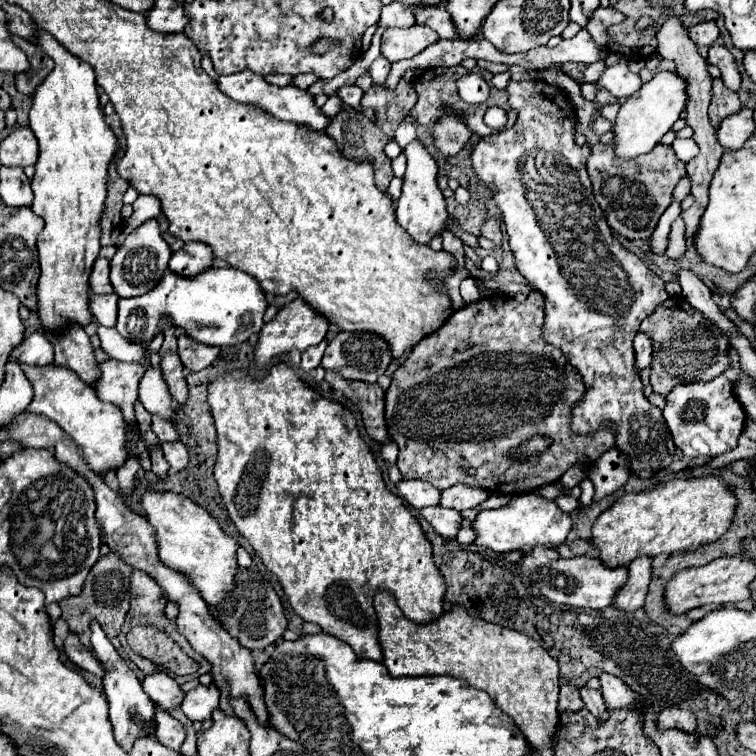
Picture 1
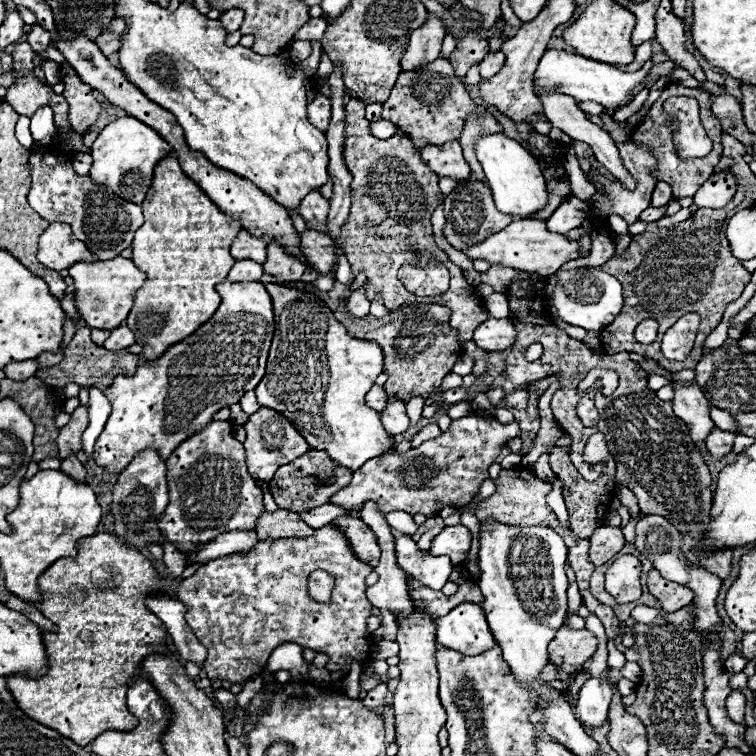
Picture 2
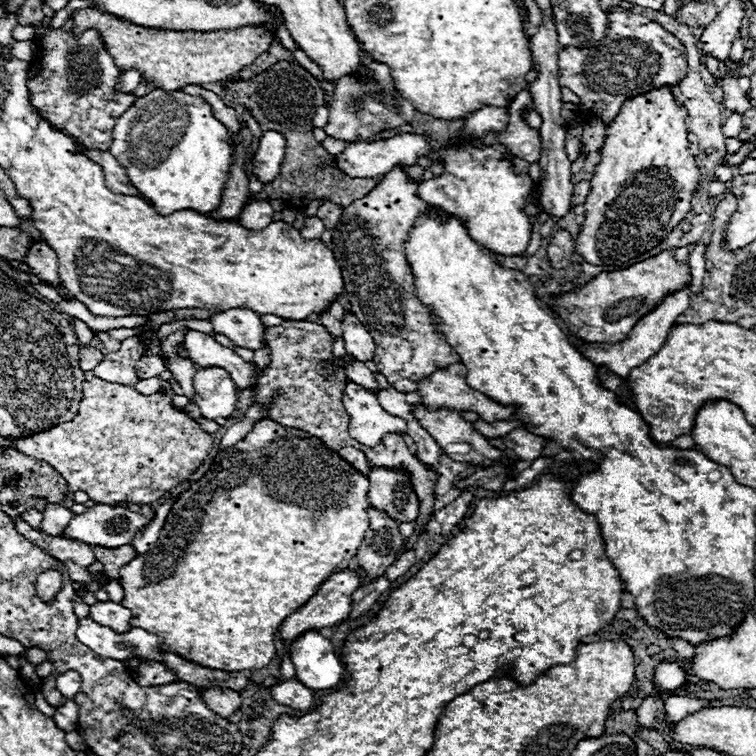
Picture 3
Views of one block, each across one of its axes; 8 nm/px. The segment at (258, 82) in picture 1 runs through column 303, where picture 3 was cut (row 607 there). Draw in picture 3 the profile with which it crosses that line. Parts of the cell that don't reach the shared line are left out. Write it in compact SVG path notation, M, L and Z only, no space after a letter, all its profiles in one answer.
M106 600L90 606L90 618L96 620L100 626L108 626L118 634L124 634L128 632L128 620L132 618L132 614L122 604Z

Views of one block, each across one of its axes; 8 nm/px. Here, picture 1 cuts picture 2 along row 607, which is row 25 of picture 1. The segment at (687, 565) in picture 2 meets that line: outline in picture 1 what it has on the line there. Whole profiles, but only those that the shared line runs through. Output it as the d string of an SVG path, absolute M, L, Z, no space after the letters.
M700 22L696 26L692 26L692 42L698 46L712 46L718 38L720 30L716 26L716 22Z

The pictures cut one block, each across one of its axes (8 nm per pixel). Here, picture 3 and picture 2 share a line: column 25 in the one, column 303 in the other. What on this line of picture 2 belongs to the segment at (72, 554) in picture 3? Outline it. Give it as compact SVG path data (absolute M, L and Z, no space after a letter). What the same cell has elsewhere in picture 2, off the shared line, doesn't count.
M278 508L276 512L260 514L256 522L256 534L260 540L278 540L278 538L296 538L296 536L312 536L312 528L300 520L296 512L288 512L286 508Z

